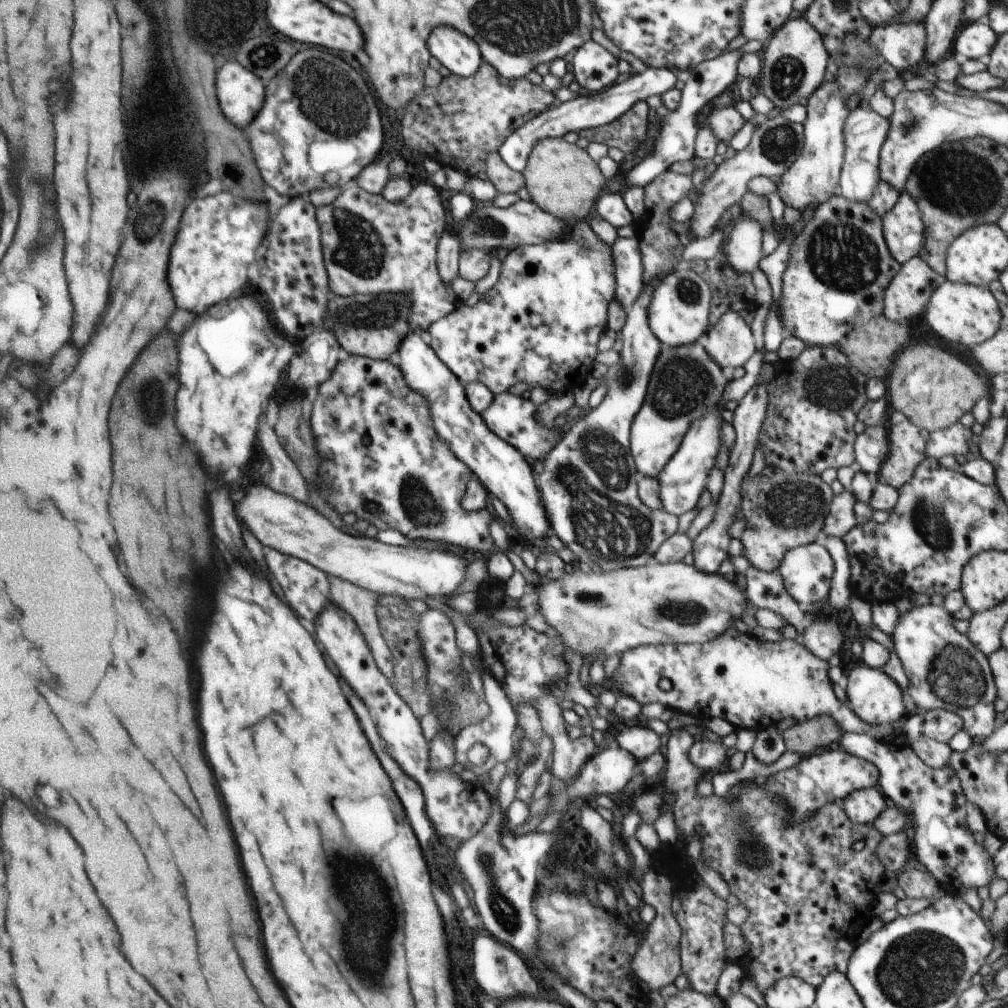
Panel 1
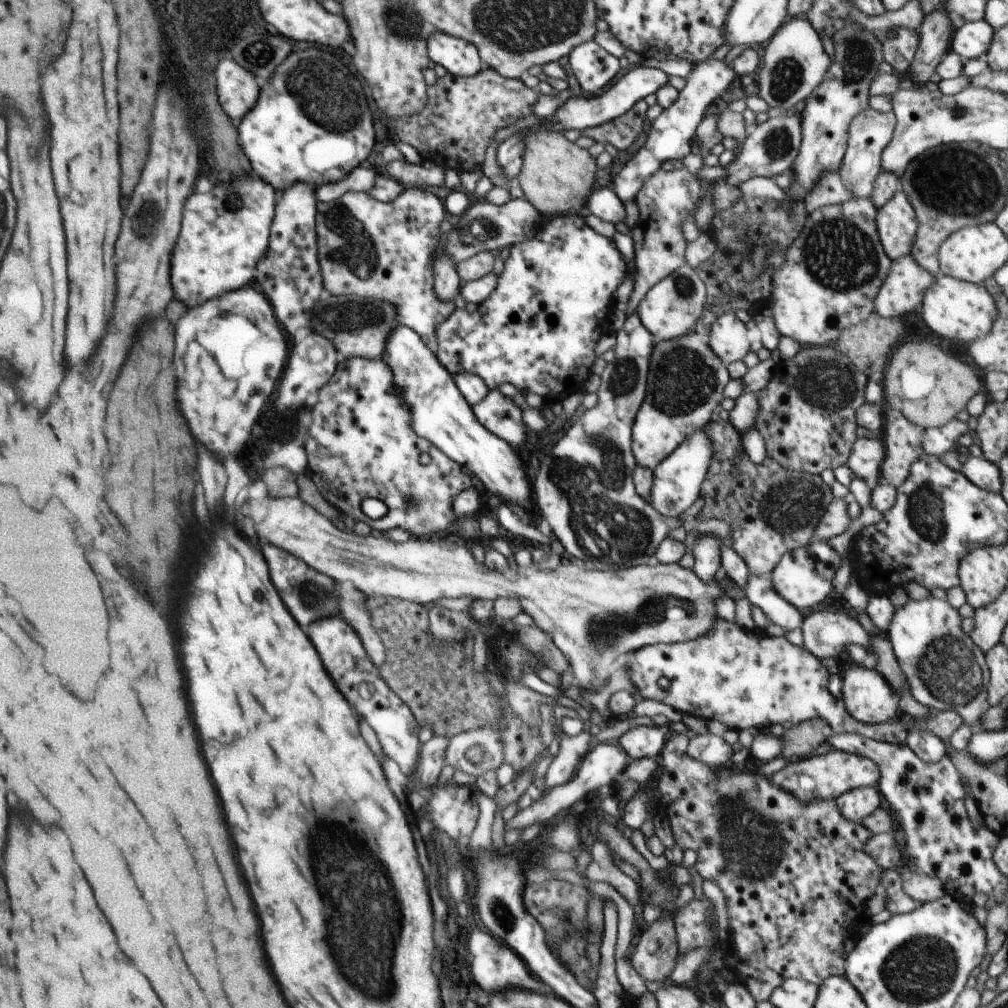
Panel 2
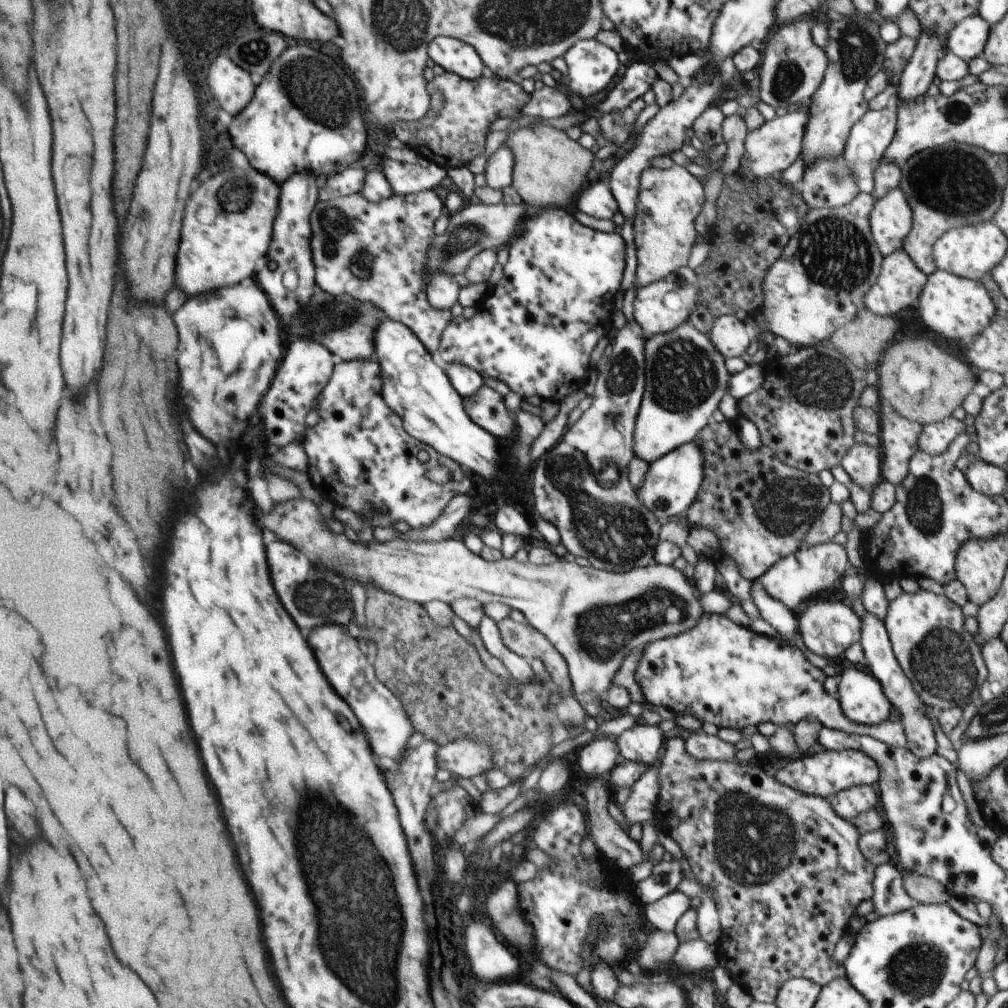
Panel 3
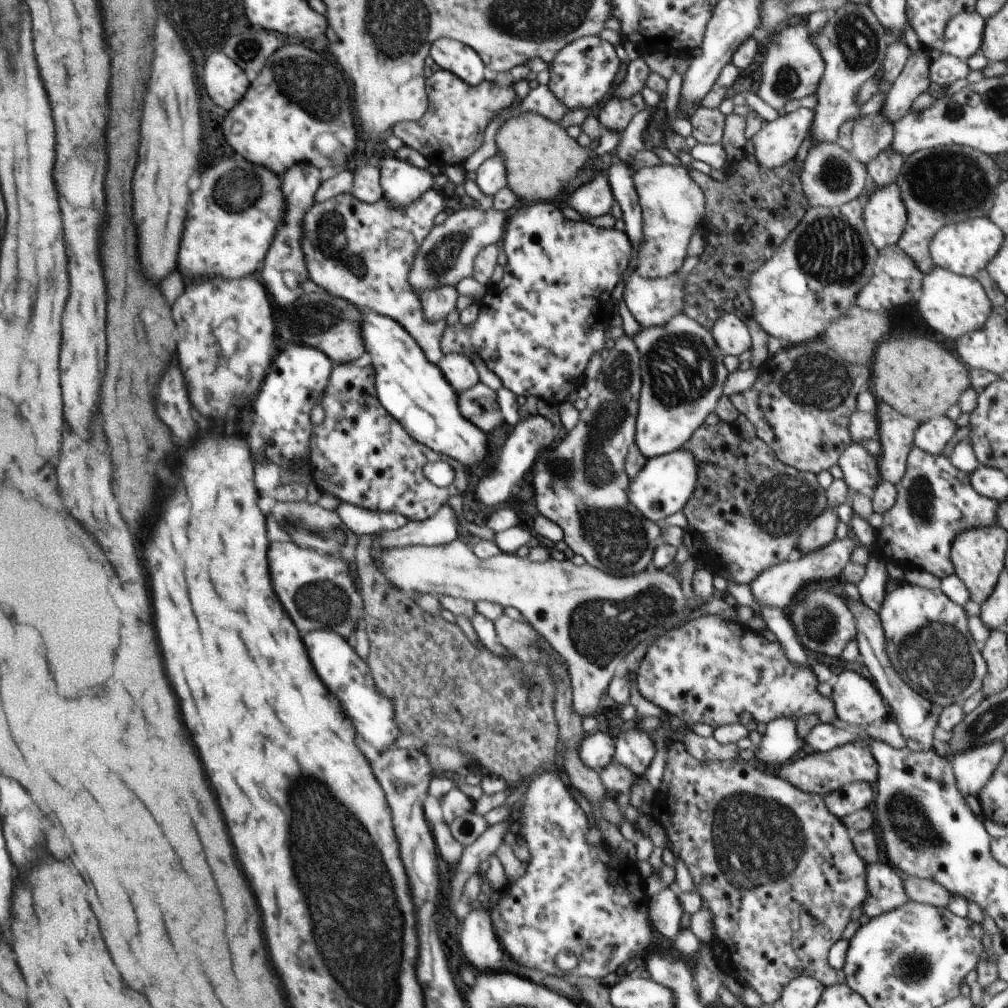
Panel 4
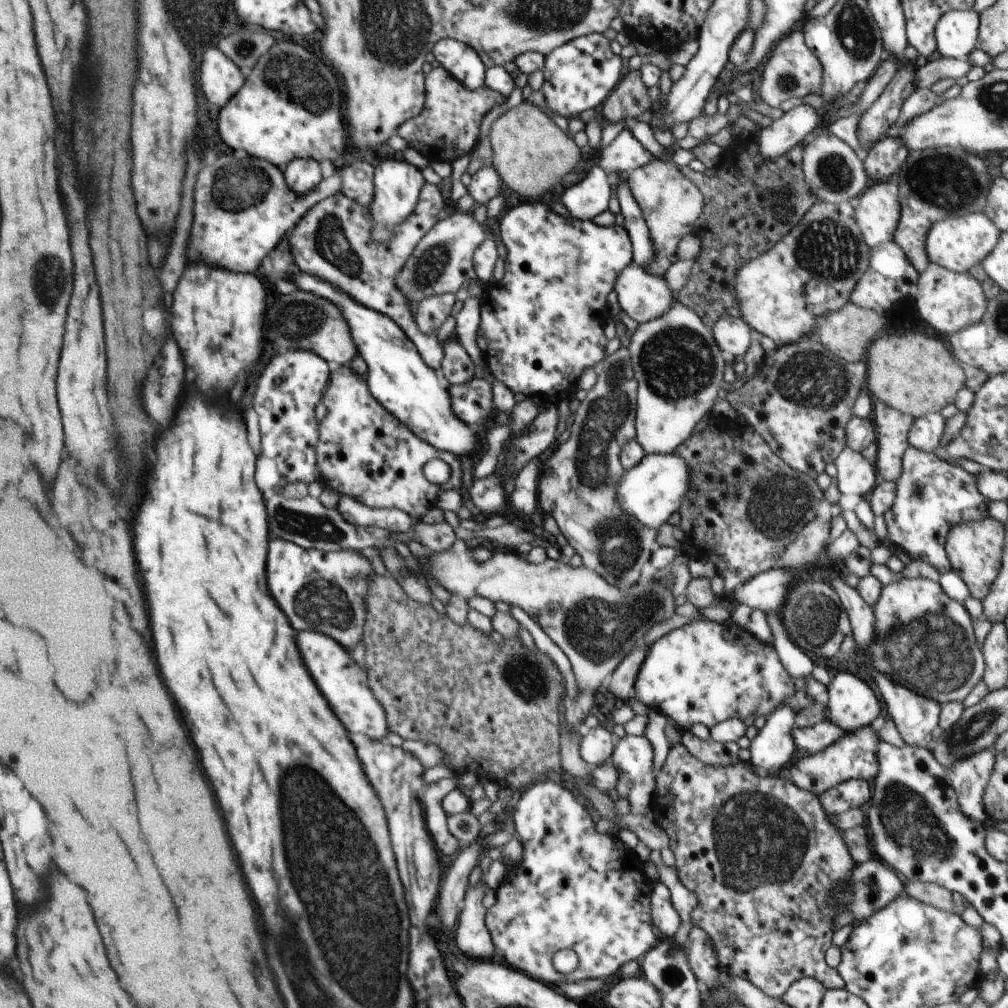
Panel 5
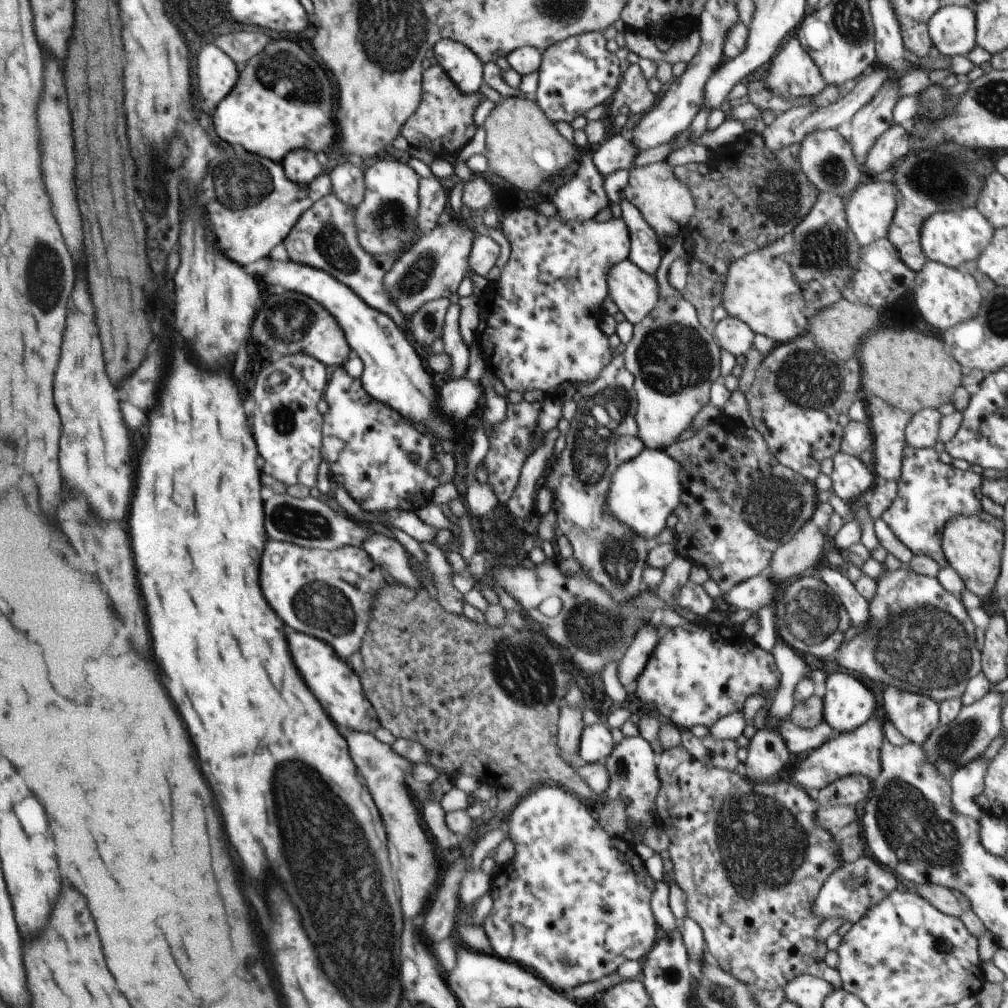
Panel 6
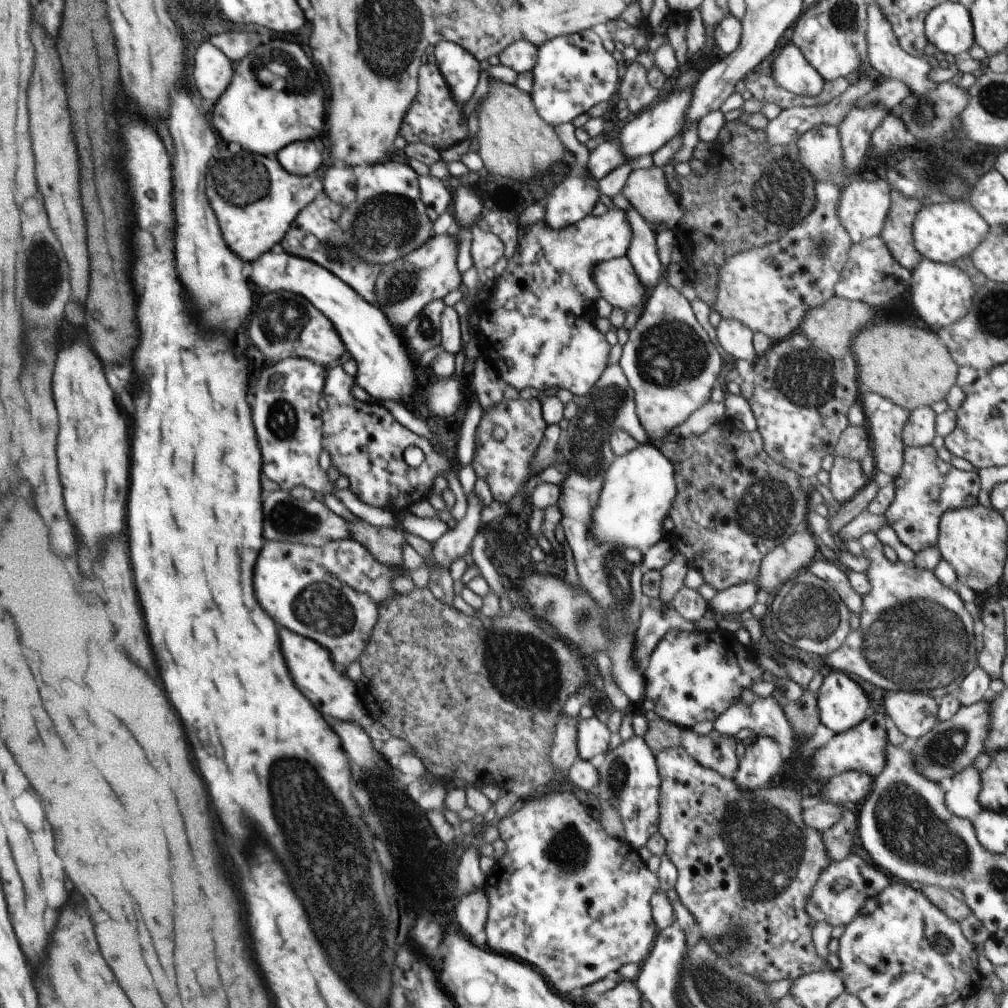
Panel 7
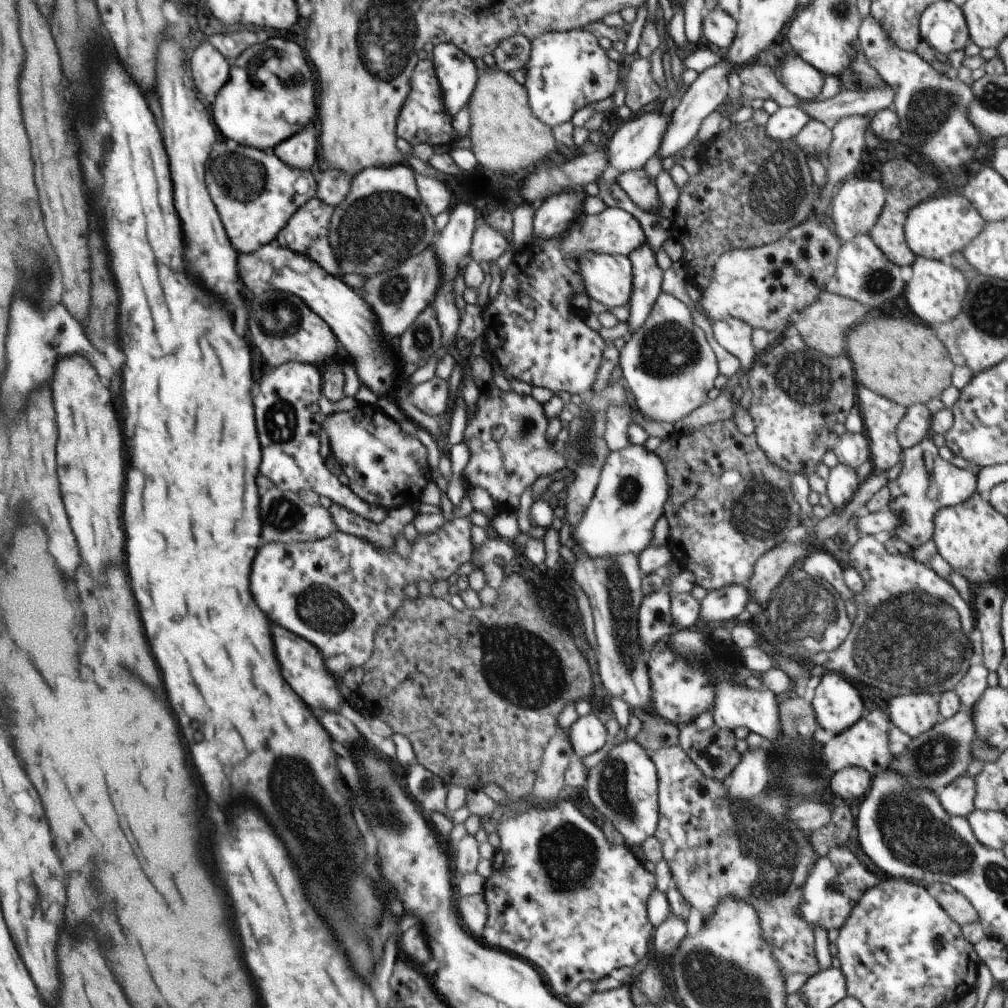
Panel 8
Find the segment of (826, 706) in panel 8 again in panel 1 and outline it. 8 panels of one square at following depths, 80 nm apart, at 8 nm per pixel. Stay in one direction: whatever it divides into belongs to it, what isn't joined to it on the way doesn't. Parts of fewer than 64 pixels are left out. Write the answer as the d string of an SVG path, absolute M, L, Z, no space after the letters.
M866 665L856 666L845 673L843 687L846 690L849 708L868 725L897 725L908 716L902 690L882 669L874 669Z

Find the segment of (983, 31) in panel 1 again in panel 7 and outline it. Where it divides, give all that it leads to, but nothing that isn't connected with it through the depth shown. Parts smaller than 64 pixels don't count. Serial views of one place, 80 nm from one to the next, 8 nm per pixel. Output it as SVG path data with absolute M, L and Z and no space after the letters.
M950 1L935 6L925 18L925 35L937 50L953 59L975 43L970 11Z

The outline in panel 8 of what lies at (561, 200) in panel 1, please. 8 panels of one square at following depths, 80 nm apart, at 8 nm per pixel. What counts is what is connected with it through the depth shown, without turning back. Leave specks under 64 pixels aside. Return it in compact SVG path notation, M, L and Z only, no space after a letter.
M496 67L484 68L468 106L472 152L484 168L520 177L523 175L520 170L527 168L530 171L538 160L546 162L549 154L558 152L552 128L532 112L526 87L519 84L512 74Z

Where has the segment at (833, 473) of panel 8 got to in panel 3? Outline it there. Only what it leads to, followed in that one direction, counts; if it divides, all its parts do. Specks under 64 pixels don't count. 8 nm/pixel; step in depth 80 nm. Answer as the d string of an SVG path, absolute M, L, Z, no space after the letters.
M855 443L841 465L854 484L864 488L868 494L881 482L881 452L868 444Z

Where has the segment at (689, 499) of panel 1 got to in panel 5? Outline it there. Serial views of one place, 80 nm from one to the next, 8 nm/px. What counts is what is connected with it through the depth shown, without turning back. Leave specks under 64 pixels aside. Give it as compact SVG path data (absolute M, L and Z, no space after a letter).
M645 454L638 466L624 470L616 486L616 500L624 514L634 516L646 528L657 530L676 513L690 488L690 470L676 454Z

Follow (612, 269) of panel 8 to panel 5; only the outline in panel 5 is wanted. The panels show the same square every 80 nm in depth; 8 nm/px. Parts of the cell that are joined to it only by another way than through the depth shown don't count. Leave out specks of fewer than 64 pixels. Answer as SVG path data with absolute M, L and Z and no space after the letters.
M636 263L628 264L618 272L614 293L622 312L638 324L668 312L675 296L664 277L649 274Z

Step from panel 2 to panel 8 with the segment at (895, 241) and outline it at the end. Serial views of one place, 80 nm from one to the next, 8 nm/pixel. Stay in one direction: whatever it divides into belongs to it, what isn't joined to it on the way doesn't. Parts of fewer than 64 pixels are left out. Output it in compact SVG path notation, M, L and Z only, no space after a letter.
M860 174L853 175L840 183L828 211L834 222L834 230L842 241L852 240L858 235L868 235L885 207L885 188L882 180L872 181L860 176Z

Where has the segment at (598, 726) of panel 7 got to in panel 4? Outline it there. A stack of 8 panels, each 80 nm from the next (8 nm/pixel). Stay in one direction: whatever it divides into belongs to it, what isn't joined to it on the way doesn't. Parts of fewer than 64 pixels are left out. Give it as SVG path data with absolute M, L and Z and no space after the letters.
M591 732L585 735L579 744L579 757L583 764L594 771L604 769L614 762L614 732Z

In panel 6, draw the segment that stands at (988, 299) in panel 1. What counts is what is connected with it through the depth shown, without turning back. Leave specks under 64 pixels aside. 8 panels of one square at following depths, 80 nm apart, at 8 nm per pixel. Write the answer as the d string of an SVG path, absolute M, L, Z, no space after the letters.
M929 259L926 260L922 270L916 272L913 290L920 315L932 328L942 333L964 320L974 318L981 308L984 295L978 288L976 280L963 267L949 268Z

